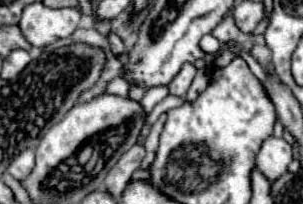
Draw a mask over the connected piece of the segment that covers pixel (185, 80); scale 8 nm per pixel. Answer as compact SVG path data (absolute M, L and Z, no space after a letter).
M183 65L183 69L169 83L169 95L185 97L187 95L187 89L189 89L189 85L193 81L193 77L195 77L195 67L193 65Z

